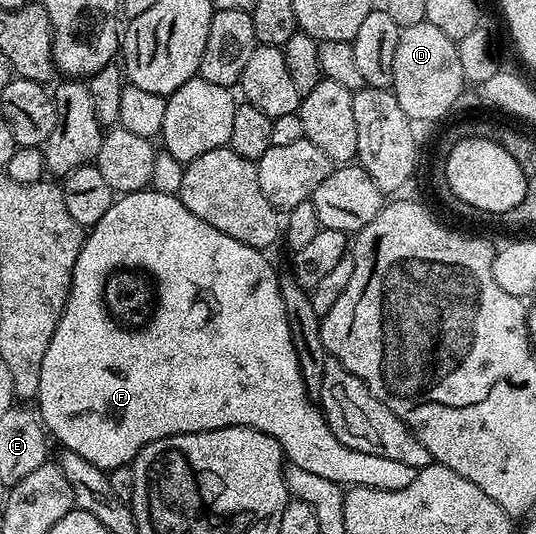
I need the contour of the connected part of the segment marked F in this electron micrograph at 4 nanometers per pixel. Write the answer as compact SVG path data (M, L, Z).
M147 188L115 197L112 208L108 208L108 212L100 216L98 223L89 227L88 233L82 239L80 256L76 260L66 307L60 316L60 324L56 324L52 344L48 344L48 352L44 352L44 364L40 364L40 388L36 399L36 410L49 437L53 441L55 438L62 450L76 452L76 456L88 460L88 464L109 472L121 466L131 465L135 456L149 442L173 434L191 434L229 426L247 426L272 436L272 440L280 444L285 461L289 465L304 468L316 476L324 476L324 480L337 482L343 488L351 486L377 490L408 488L408 484L416 480L419 470L412 468L412 464L400 464L400 460L388 460L388 456L372 456L340 444L321 409L315 405L304 388L304 380L300 376L300 364L296 364L296 348L292 348L292 332L288 332L288 316L284 316L284 300L280 296L278 287L280 274L279 271L274 271L273 264L266 257L263 251L252 248L248 244L240 244L240 240L232 240L232 236L224 236L224 232L216 232L216 228L212 228L212 224L204 224L200 216L192 216L192 212L184 208L177 194L165 194Z

